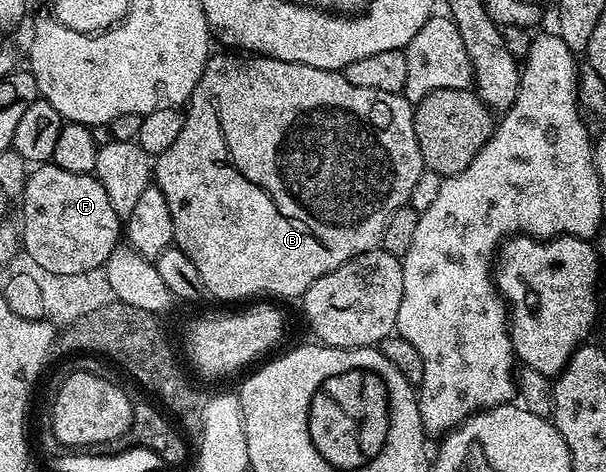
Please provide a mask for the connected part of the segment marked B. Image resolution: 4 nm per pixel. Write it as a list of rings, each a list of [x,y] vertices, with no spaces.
[[[222,51],[226,53],[211,52],[210,58],[206,61],[204,71],[200,75],[200,79],[196,83],[196,87],[192,91],[190,100],[185,106],[184,112],[184,128],[180,130],[180,136],[173,141],[172,147],[168,147],[168,151],[157,154],[156,160],[152,165],[152,177],[158,185],[160,191],[164,193],[164,199],[167,200],[168,208],[171,212],[172,227],[174,228],[173,244],[177,248],[184,251],[184,255],[188,255],[188,259],[192,259],[192,263],[196,266],[196,271],[200,271],[200,279],[204,279],[204,287],[207,294],[212,298],[219,297],[222,301],[238,301],[241,297],[250,297],[246,299],[258,299],[261,293],[267,293],[267,298],[278,299],[274,297],[294,297],[301,298],[308,287],[312,287],[312,283],[316,283],[316,279],[320,279],[324,275],[328,275],[328,271],[336,271],[336,267],[340,267],[344,263],[348,263],[348,259],[352,259],[356,255],[360,255],[369,249],[379,248],[382,232],[384,231],[384,223],[388,223],[388,215],[392,215],[392,211],[396,211],[396,207],[407,204],[412,195],[412,187],[415,186],[417,179],[420,178],[424,166],[422,164],[422,156],[420,155],[420,143],[416,143],[416,127],[414,126],[414,105],[402,93],[389,93],[388,91],[372,91],[372,87],[355,87],[352,83],[348,83],[345,72],[335,71],[332,69],[321,69],[320,67],[308,67],[300,63],[292,63],[291,61],[281,61],[275,57],[260,57],[257,55],[247,55],[242,51]]]

